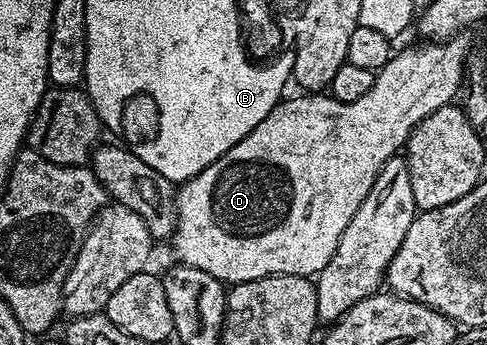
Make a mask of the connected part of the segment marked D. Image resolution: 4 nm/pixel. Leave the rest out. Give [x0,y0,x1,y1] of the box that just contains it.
[172,33,470,285]

